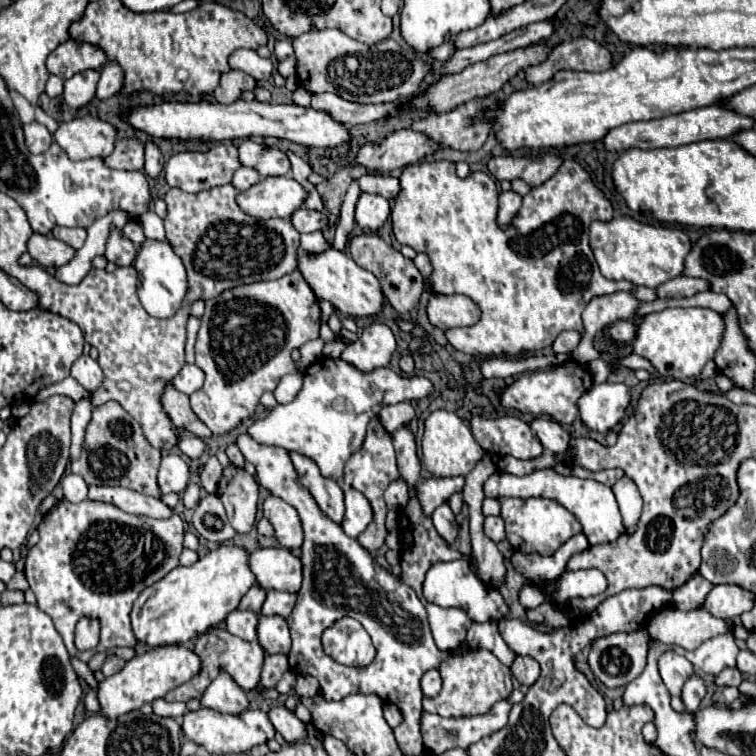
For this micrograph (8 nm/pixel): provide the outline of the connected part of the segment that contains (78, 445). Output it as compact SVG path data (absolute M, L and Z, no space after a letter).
M81 398L73 410L73 416L71 416L71 430L73 430L73 442L71 442L71 450L69 450L69 456L71 456L71 462L77 460L81 456L81 448L83 448L83 434L85 434L85 428L89 424L92 416L92 405L90 398Z

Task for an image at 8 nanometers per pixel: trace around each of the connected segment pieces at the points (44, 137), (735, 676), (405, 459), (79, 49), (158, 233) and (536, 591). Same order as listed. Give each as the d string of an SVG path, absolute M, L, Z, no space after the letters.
M39 122L23 124L23 132L25 132L25 146L29 148L31 154L41 154L51 146L53 138L43 124Z
M725 668L717 674L717 686L739 686L743 680L741 672L737 668Z
M401 426L399 430L395 430L391 434L391 438L393 438L393 446L395 446L397 466L399 466L401 478L409 486L415 486L417 480L419 480L419 472L421 472L421 464L419 464L419 458L417 458L415 436L409 430L409 426Z
M69 38L67 42L59 44L47 58L47 70L63 80L71 78L75 72L83 70L97 70L107 62L105 52L99 46L89 42L77 42Z
M145 212L141 218L139 218L139 224L145 232L145 238L151 238L151 240L159 240L159 242L167 242L165 238L165 230L163 230L163 220L153 212Z
M533 584L521 586L521 590L519 590L517 596L519 596L521 606L525 606L525 608L537 608L539 604L543 604L547 600L545 592L541 588L535 588Z

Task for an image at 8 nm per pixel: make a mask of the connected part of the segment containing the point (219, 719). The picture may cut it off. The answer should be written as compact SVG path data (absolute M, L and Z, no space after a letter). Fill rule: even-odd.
M201 708L195 712L183 714L181 732L187 740L195 742L197 746L203 746L209 754L241 754L249 752L257 744L265 744L275 736L273 724L267 720L267 714L261 710L247 710L239 716L227 716L221 712L215 712L211 708Z

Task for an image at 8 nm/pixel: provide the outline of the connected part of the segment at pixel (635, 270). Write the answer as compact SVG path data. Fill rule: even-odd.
M619 216L611 222L593 222L589 236L595 260L605 278L629 280L635 286L647 288L657 288L659 284L681 276L685 256L691 252L691 240L683 230L641 224L629 216Z

